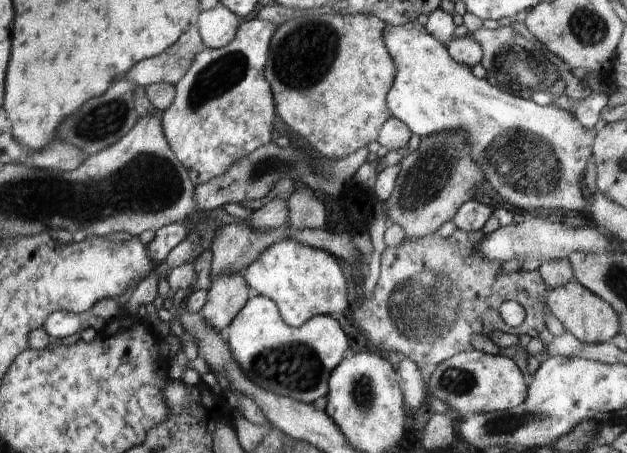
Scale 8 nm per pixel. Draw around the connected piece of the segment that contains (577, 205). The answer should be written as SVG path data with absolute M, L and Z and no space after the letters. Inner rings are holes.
M414 21L398 27L386 27L384 43L388 53L398 66L396 78L388 92L386 102L391 117L398 118L411 132L421 139L446 130L466 130L470 136L472 158L482 170L485 180L500 194L502 201L514 206L527 215L546 213L549 210L585 210L587 200L582 193L580 182L584 178L586 164L592 154L592 146L597 136L594 127L584 130L584 126L570 114L555 106L538 106L531 99L502 92L485 79L472 73L468 64L456 62L447 48L434 39Z

